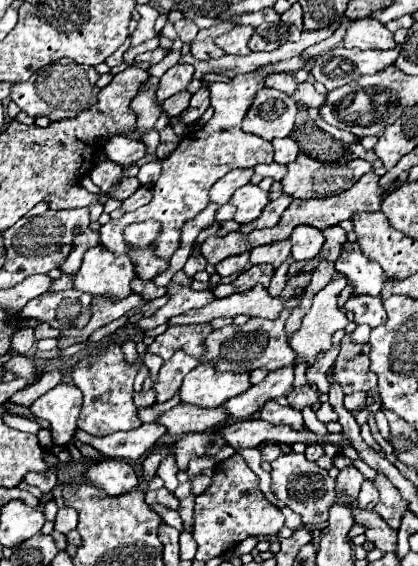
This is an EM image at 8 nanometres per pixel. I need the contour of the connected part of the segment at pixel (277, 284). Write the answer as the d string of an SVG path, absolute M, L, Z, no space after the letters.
M288 256L288 260L286 260L280 268L276 268L274 278L272 278L272 284L268 286L268 292L270 292L270 296L272 296L272 298L278 298L278 296L280 296L280 292L284 290L284 286L286 286L286 278L284 278L284 274L286 274L286 270L288 270L288 266L290 266L292 262L294 262L294 260Z

